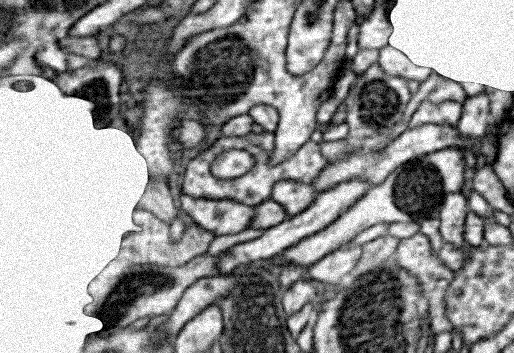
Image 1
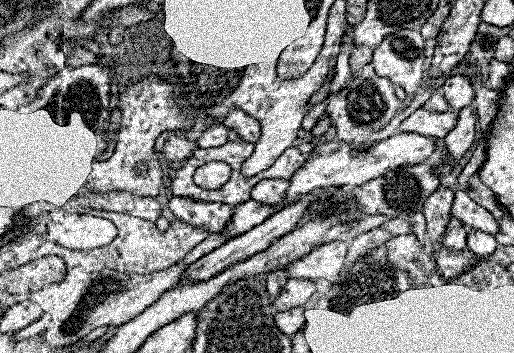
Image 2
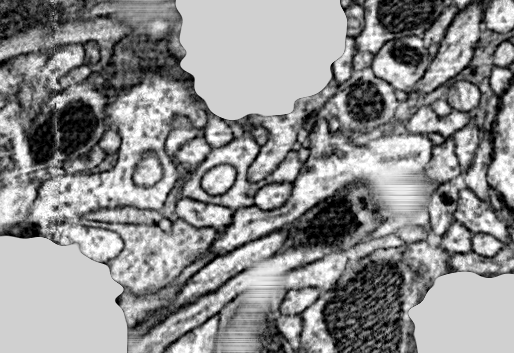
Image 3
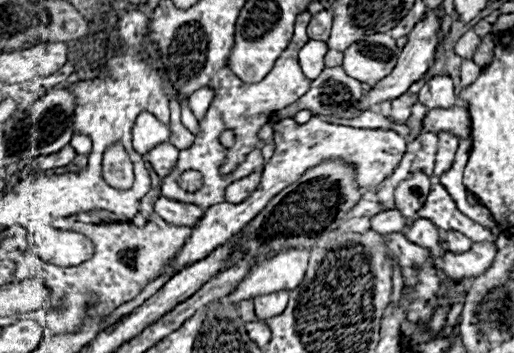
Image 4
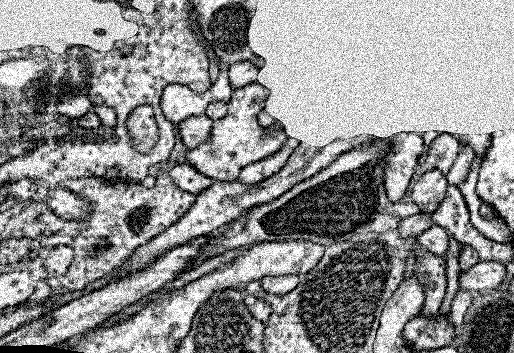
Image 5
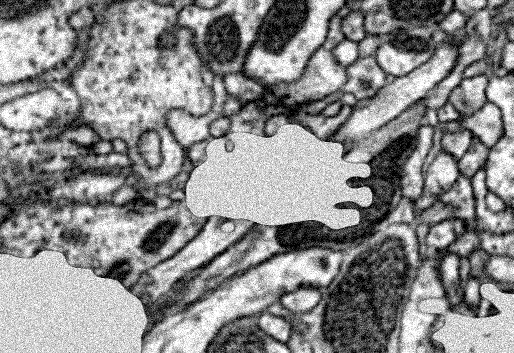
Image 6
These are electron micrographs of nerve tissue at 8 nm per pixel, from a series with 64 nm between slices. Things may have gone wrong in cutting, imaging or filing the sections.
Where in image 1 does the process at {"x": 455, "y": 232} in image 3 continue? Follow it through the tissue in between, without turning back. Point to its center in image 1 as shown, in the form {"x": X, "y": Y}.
{"x": 474, "y": 235}

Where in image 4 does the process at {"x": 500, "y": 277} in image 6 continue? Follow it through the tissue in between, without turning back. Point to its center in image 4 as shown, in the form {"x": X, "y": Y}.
{"x": 459, "y": 266}

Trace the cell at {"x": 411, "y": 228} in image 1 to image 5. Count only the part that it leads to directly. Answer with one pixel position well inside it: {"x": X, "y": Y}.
{"x": 412, "y": 227}

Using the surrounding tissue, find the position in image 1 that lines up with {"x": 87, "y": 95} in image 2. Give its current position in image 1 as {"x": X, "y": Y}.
{"x": 94, "y": 95}

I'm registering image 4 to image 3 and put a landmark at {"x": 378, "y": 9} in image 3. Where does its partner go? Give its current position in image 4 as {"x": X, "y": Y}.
{"x": 345, "y": 11}

